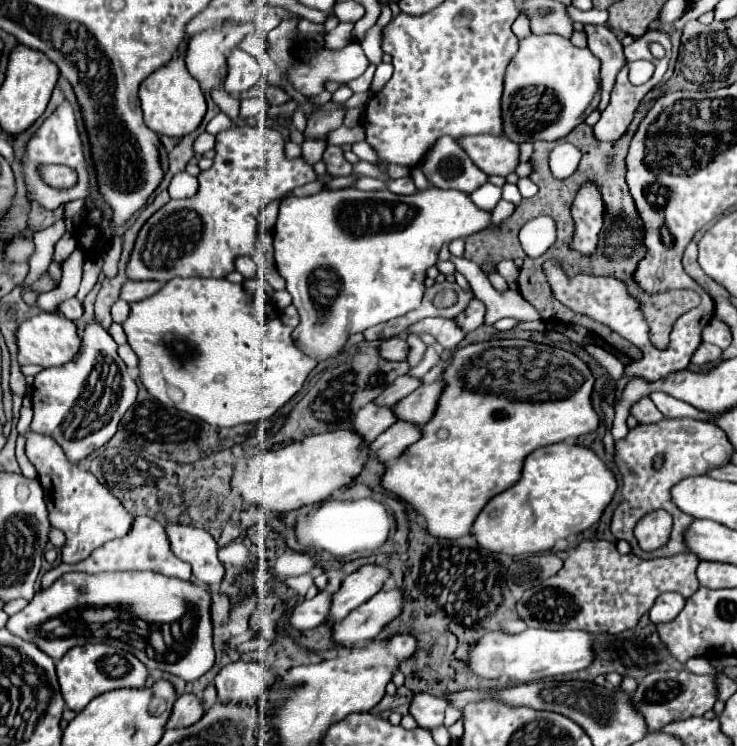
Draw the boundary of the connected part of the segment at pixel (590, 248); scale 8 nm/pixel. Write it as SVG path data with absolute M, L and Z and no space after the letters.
M583 182L573 204L571 214L575 220L575 234L571 240L571 250L579 252L581 256L593 256L599 244L599 234L603 228L603 214L605 204L601 192L595 184Z

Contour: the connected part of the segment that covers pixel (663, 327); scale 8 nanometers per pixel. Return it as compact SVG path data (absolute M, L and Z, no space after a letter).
M639 290L635 296L641 302L641 312L649 324L649 338L655 348L667 348L675 318L699 304L699 294L691 290L675 290L675 294L663 296L649 296Z

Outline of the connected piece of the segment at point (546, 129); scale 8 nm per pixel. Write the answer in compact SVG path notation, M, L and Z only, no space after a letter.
M531 34L519 40L519 50L505 72L501 96L503 134L517 144L561 140L585 120L587 108L599 90L599 60L589 48L575 48L555 34Z

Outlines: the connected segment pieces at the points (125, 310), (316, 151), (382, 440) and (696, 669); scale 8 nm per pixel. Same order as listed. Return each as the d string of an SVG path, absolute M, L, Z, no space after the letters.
M117 300L117 302L111 306L111 318L113 318L113 322L123 324L127 316L129 316L129 304L123 302L123 300Z
M305 140L303 146L301 146L301 150L303 150L301 158L303 158L309 166L315 166L315 164L321 160L325 148L327 148L327 142L321 142L321 140Z
M397 420L369 444L369 454L373 454L381 464L387 464L395 460L415 440L419 440L419 426Z
M691 658L685 668L698 675L717 674L717 670L709 664L709 658Z

